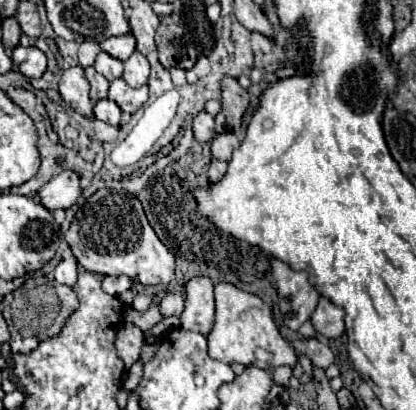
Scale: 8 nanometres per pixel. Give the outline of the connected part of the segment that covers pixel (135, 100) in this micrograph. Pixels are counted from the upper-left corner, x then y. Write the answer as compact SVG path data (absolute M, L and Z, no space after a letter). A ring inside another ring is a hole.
M123 79L111 81L109 99L115 101L121 107L121 111L125 111L125 113L135 113L147 101L147 97L149 97L147 85L143 85L143 87L131 87Z

